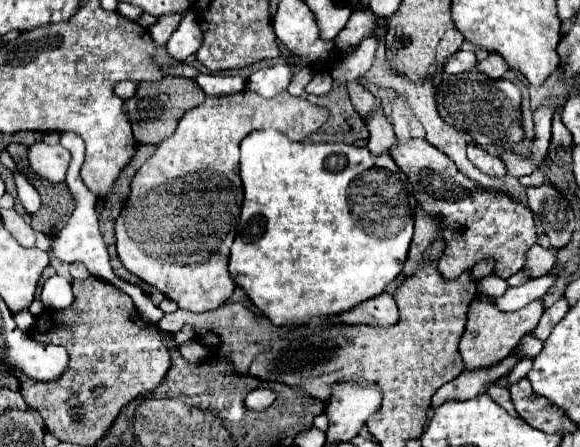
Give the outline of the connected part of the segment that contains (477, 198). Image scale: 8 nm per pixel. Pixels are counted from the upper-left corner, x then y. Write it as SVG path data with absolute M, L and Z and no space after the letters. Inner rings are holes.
M422 138L398 142L392 146L390 156L412 182L422 210L428 214L438 214L444 222L448 222L448 228L444 230L446 248L438 260L438 270L446 280L458 278L466 268L472 268L484 258L494 260L494 274L502 278L522 270L528 248L536 244L534 216L526 206L506 194L482 190L476 182L460 174L448 156ZM456 228L460 228L460 232L454 232Z

